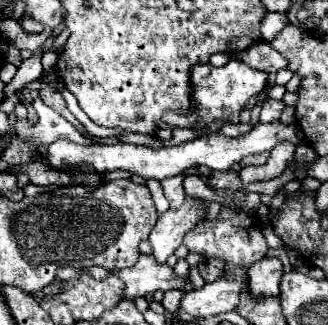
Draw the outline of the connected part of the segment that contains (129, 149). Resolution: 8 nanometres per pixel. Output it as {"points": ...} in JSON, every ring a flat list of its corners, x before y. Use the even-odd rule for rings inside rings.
{"points":[[258,122,252,132,238,136,238,138,228,138,222,132,216,134,206,134,196,140,188,140,178,146,166,146,160,150,146,148,146,146,136,146,136,144,114,144,114,146,100,146,100,144,90,144,90,146,80,146,70,140,56,140,54,144,48,146,48,164,58,170,70,170,80,164,92,166,96,172,106,172,106,170,128,170,132,174,138,174,146,180,156,178,164,180,170,176,176,176,184,172,190,166,208,166,212,170,228,170,236,162,240,162,248,154,260,154,260,152,270,152,276,144,280,142,292,142,292,144,302,144,304,134,300,134,298,124,282,124,282,122,270,122,262,124]]}

